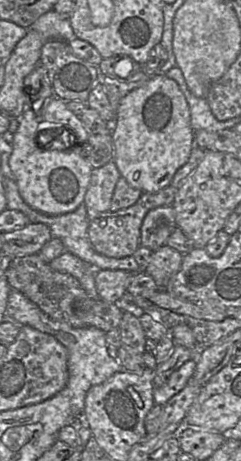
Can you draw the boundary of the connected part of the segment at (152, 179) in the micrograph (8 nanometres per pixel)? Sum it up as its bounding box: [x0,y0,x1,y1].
[112,74,195,193]

